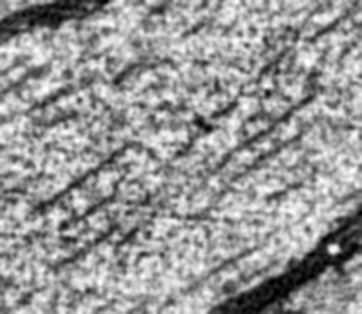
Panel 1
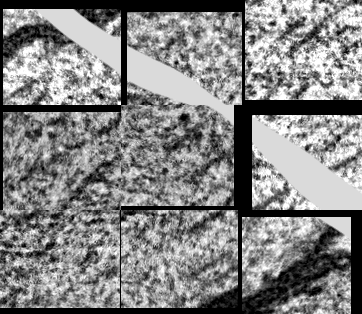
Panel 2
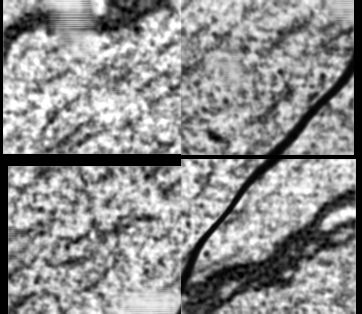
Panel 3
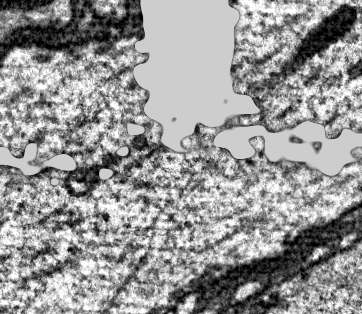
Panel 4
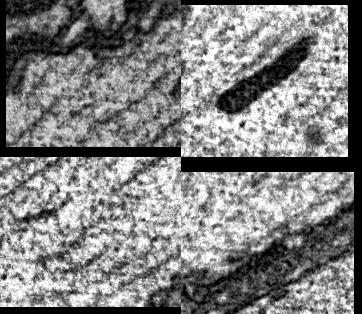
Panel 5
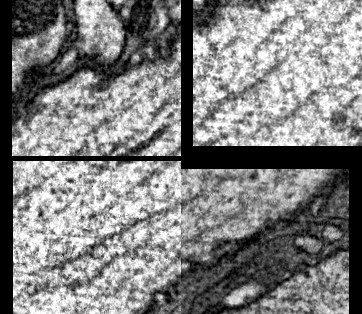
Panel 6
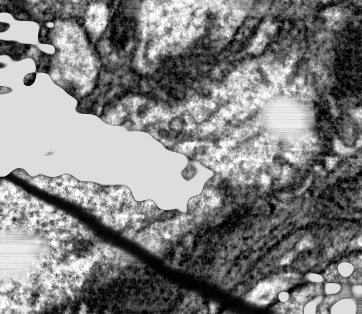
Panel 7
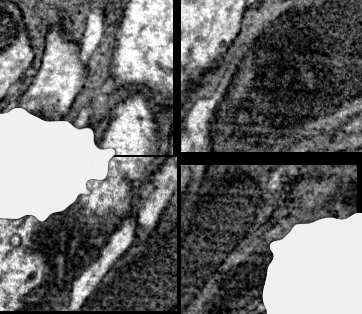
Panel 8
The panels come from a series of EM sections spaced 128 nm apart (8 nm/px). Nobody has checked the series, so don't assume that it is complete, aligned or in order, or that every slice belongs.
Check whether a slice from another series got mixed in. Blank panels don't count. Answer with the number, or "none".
none

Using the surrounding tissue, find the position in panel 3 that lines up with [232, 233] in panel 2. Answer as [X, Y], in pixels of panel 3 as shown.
[235, 223]

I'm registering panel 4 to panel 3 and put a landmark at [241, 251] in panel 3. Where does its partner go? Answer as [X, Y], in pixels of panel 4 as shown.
[256, 254]

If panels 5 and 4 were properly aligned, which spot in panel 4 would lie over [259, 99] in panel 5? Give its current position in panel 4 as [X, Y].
[273, 95]

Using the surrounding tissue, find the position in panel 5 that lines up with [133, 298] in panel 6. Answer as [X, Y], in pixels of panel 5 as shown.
[121, 287]

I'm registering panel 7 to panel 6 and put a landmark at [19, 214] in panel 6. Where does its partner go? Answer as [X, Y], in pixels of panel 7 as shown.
[14, 200]

